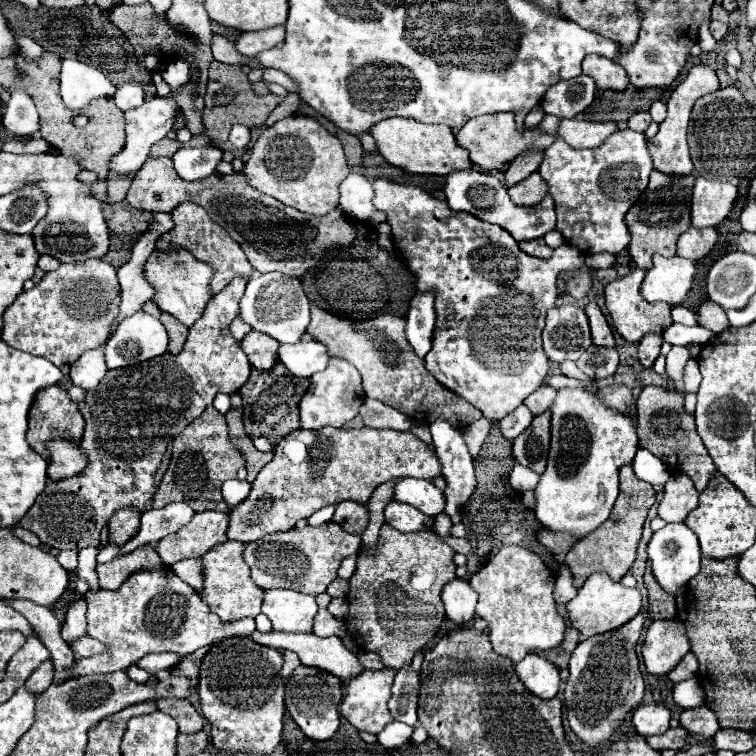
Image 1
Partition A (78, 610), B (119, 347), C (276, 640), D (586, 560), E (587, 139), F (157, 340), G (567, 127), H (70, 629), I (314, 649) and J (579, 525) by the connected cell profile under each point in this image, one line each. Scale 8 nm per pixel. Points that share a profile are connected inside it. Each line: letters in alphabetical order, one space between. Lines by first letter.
A H
B F
C I
D
E G
J

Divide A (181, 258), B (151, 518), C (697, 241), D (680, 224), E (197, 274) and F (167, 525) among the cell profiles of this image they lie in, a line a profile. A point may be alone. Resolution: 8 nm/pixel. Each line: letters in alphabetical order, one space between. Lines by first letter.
A E
B F
C
D

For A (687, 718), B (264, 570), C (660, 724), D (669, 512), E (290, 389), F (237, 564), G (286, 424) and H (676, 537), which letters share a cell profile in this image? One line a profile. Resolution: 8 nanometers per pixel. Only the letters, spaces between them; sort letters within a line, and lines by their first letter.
A
B
C
D
E G
F
H

